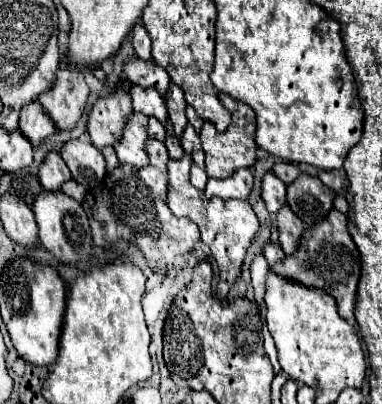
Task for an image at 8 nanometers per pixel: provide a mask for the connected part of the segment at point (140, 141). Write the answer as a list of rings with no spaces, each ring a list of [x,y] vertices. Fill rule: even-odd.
[[[131,114],[121,144],[115,146],[117,158],[121,164],[129,164],[133,168],[149,166],[147,154],[147,116],[145,114]]]

